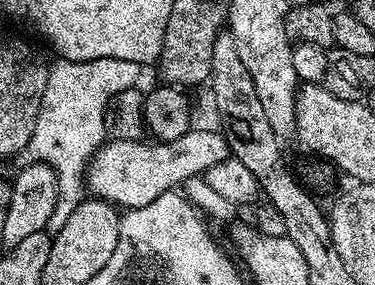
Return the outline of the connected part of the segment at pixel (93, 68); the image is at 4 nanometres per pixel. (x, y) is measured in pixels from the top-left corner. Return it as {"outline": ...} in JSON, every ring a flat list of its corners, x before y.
{"outline":[[56,59,51,62,46,91,42,91,42,103,34,123,34,135,30,135,26,150,29,162,50,166,58,179,54,215,48,220,49,234,62,231,74,207,85,200,88,163,104,144,108,133,108,107,119,93,137,84,140,73,142,67,130,63,130,59]]}

